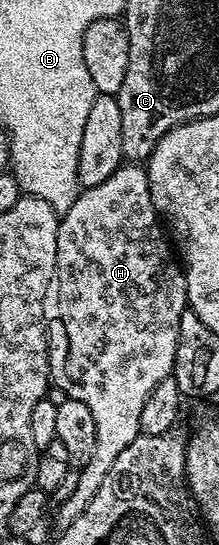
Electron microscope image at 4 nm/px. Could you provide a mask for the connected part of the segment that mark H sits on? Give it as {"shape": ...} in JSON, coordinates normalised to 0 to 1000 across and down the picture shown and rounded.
{"shape":[[[557,303],[466,338],[384,345],[260,411],[251,549],[260,541],[260,578],[297,606],[297,681],[333,701],[329,723],[416,750],[416,767],[434,771],[434,824],[416,829],[416,846],[365,859],[342,905],[251,938],[256,965],[265,960],[279,971],[333,961],[342,949],[416,927],[416,912],[452,905],[452,890],[470,890],[470,875],[507,868],[507,853],[525,853],[543,831],[644,796],[653,743],[671,743],[689,714],[790,684],[817,589],[854,569],[845,499],[731,415],[689,369],[680,317],[644,303]]]}

